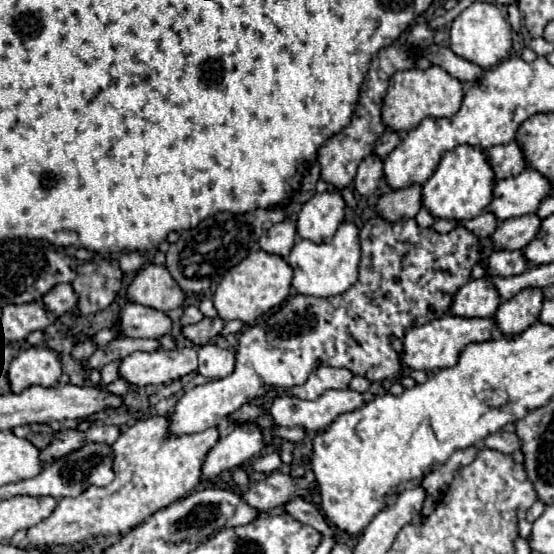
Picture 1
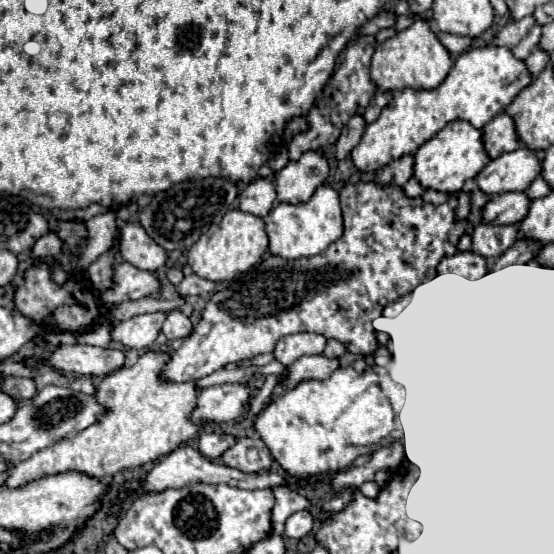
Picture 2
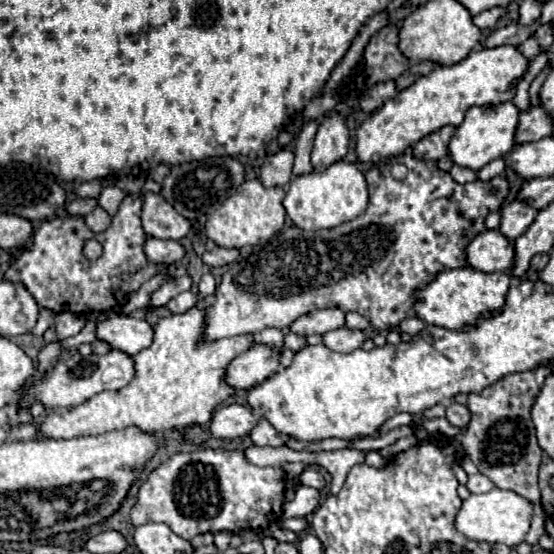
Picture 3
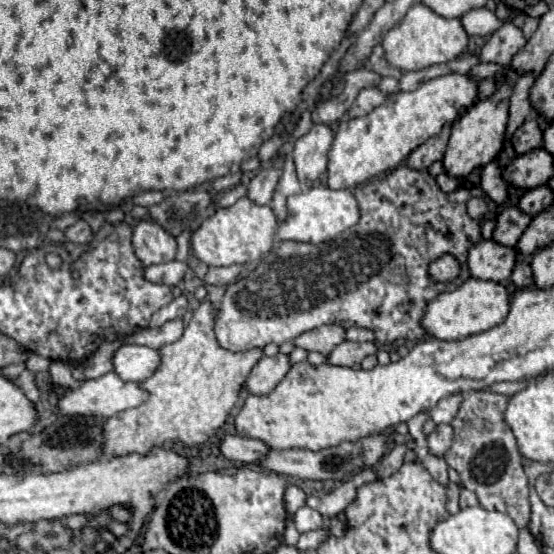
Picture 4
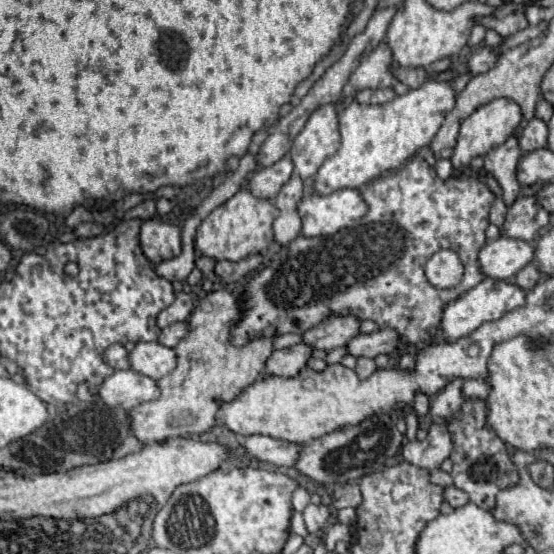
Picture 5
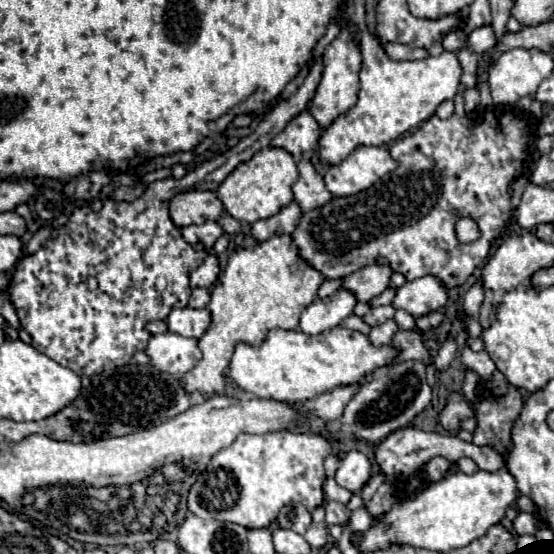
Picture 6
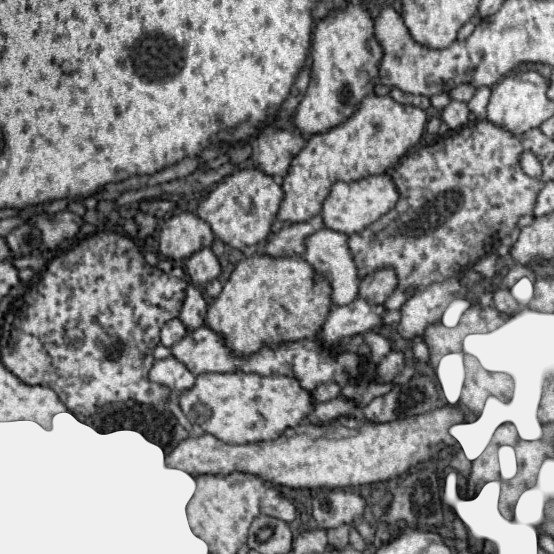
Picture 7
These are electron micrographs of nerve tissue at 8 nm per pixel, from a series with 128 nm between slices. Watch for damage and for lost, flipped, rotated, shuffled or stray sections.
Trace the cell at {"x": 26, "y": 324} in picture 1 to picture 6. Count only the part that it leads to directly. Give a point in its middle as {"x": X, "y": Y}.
{"x": 4, "y": 223}

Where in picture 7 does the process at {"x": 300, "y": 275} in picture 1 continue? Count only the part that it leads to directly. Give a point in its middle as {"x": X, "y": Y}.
{"x": 349, "y": 207}

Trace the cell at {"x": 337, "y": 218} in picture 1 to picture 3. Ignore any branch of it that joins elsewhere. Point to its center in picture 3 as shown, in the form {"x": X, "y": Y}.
{"x": 333, "y": 141}

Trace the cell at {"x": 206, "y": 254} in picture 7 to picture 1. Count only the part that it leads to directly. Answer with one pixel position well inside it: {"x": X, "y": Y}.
{"x": 138, "y": 322}

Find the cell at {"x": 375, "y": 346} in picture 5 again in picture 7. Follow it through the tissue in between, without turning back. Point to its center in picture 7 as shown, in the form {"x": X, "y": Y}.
{"x": 428, "y": 306}

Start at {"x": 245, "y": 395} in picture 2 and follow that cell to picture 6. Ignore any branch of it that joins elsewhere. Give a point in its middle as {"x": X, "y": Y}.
{"x": 322, "y": 314}

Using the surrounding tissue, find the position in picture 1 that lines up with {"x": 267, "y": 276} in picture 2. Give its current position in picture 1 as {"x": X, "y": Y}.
{"x": 296, "y": 308}

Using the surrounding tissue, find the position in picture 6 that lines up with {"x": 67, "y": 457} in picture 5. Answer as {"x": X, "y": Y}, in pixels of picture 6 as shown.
{"x": 93, "y": 425}

